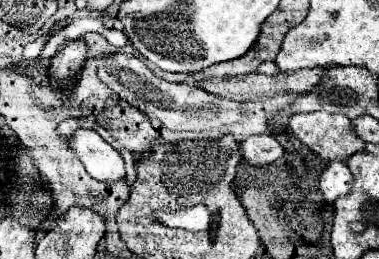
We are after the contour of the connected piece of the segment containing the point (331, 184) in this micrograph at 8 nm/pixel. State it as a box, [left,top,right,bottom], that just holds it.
[319,161,353,203]

